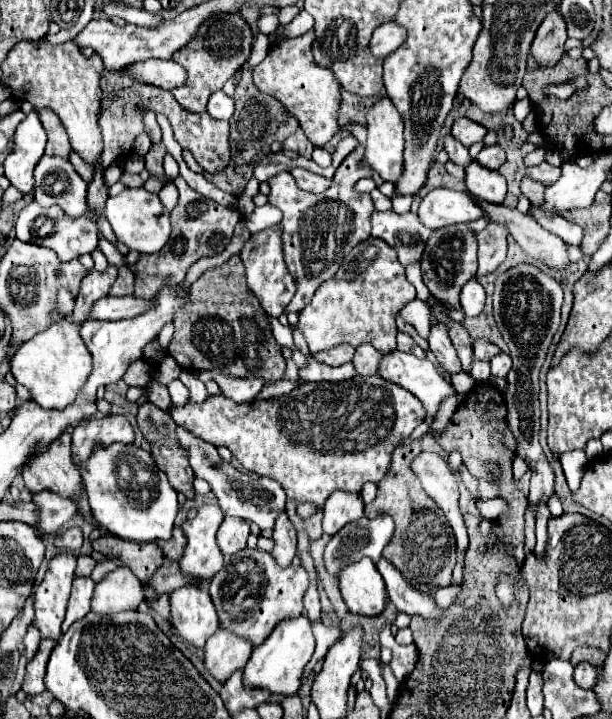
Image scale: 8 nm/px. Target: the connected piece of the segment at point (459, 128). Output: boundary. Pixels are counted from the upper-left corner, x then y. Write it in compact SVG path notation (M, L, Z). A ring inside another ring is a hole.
M457 118L451 126L451 136L459 142L463 142L463 146L471 146L475 142L481 142L483 136L487 134L487 130L475 122L471 122L469 118Z

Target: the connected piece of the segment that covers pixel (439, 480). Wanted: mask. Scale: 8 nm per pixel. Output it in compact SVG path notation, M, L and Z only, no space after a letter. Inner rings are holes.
M421 452L417 458L411 460L411 470L421 480L423 490L437 502L437 506L445 512L449 524L453 526L457 546L461 550L467 550L467 530L463 524L463 516L459 512L459 488L457 480L451 474L447 460L433 452Z

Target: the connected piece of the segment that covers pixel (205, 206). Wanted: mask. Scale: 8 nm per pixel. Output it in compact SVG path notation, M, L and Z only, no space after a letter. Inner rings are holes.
M181 176L173 180L179 190L179 204L171 212L171 238L157 254L141 254L135 262L135 292L133 296L151 300L157 290L167 282L181 282L193 262L201 256L219 254L231 240L229 236L229 208L213 204L209 198L195 192Z

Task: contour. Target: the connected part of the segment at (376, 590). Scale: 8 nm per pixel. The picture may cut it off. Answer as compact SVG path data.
M361 558L339 574L339 590L347 608L355 614L375 616L385 606L385 584L371 558Z

